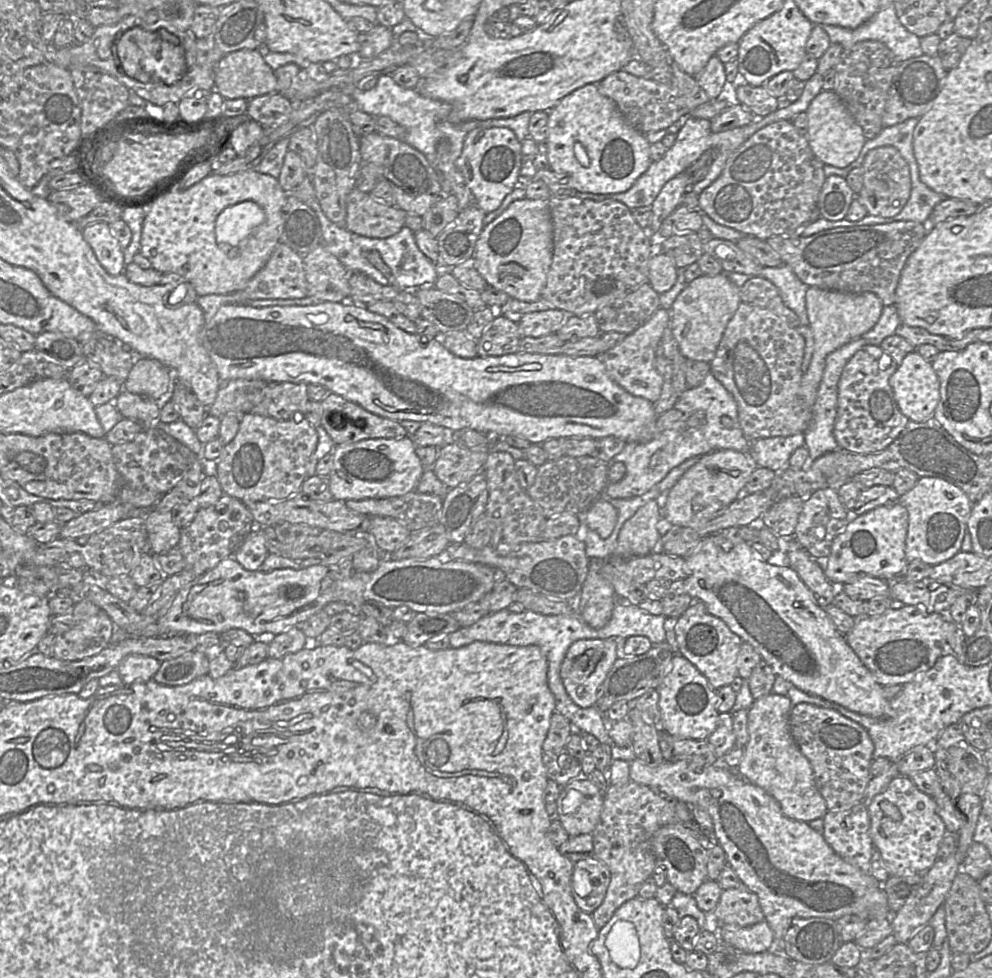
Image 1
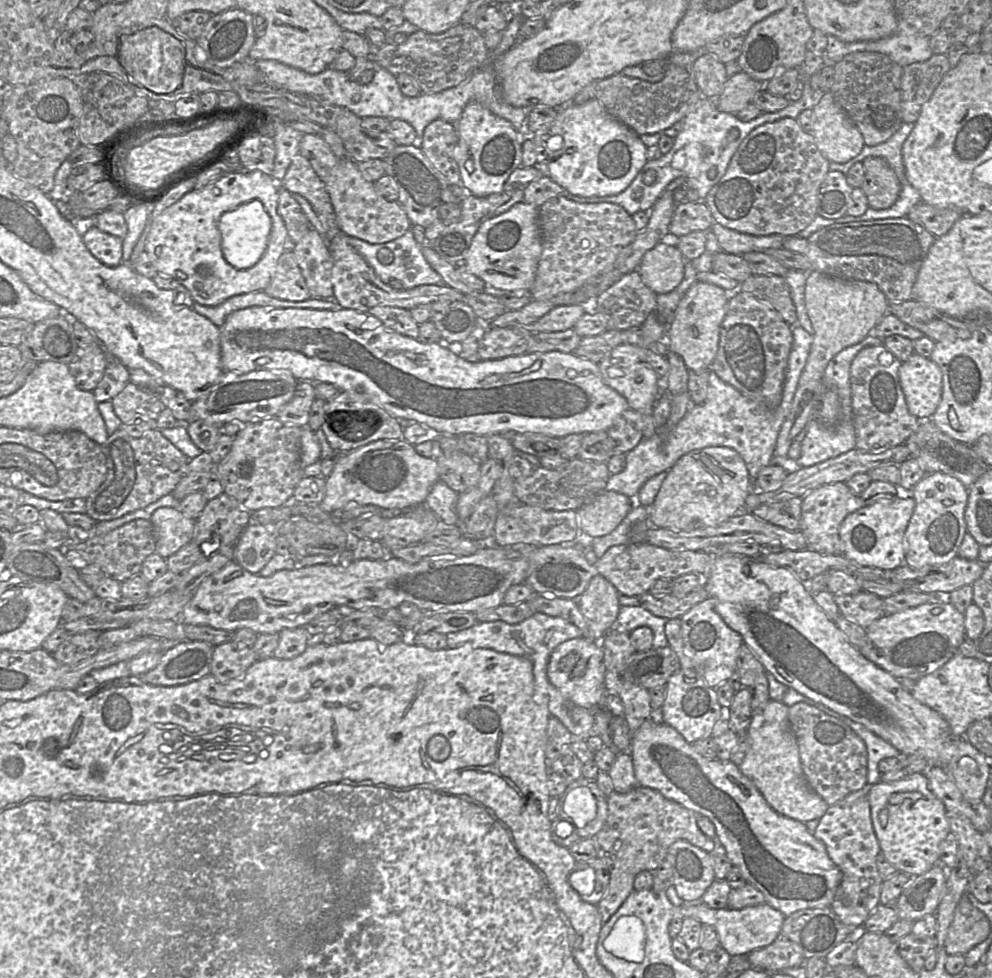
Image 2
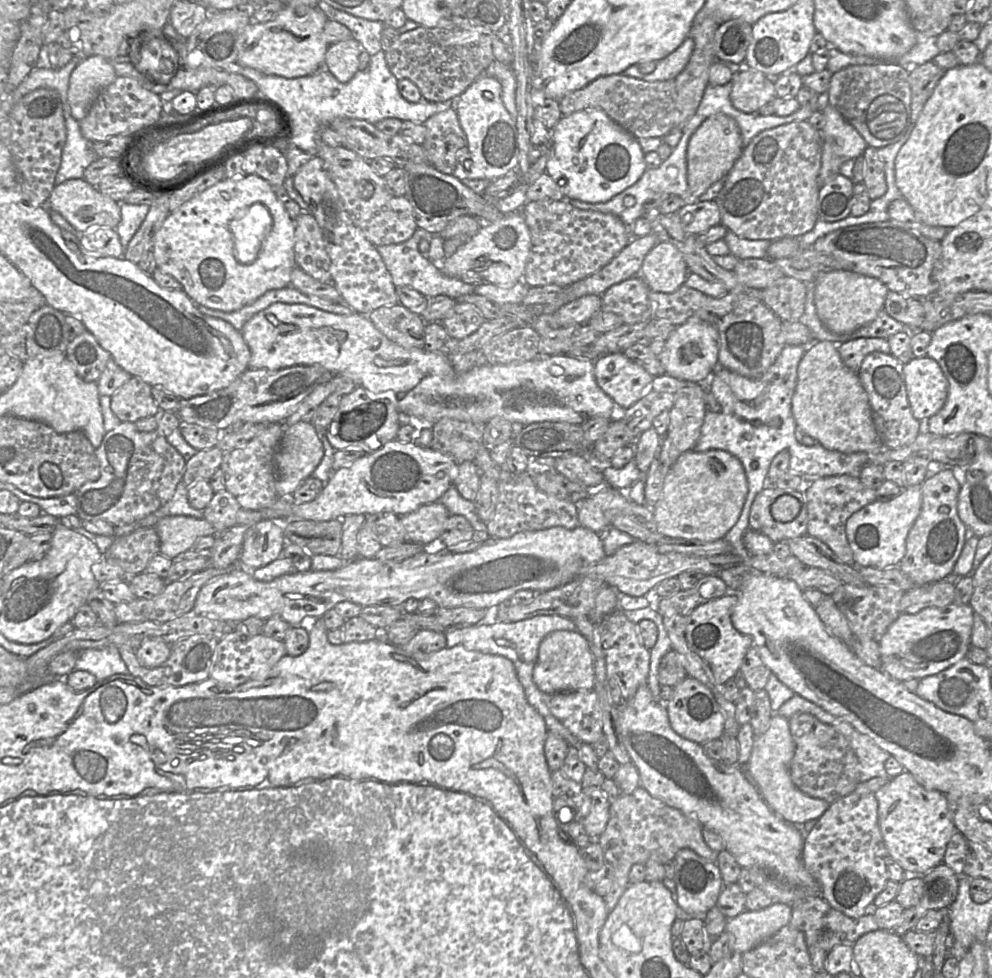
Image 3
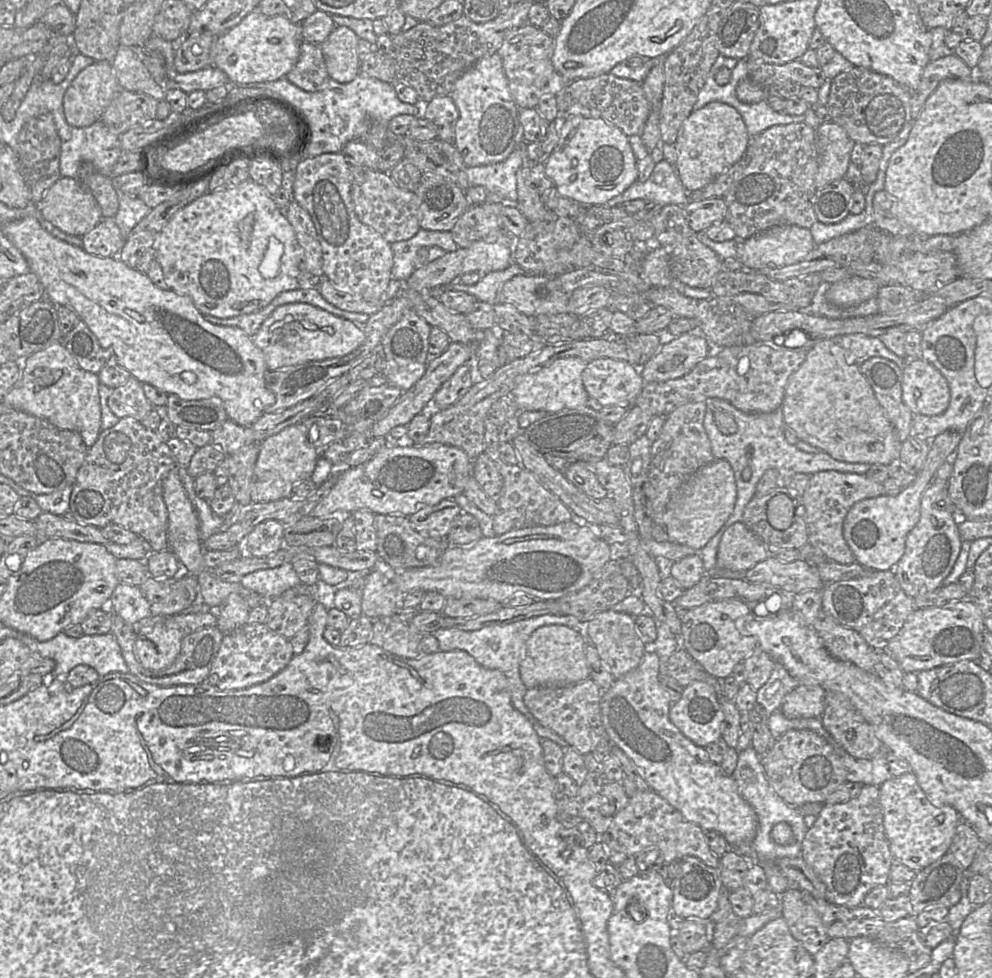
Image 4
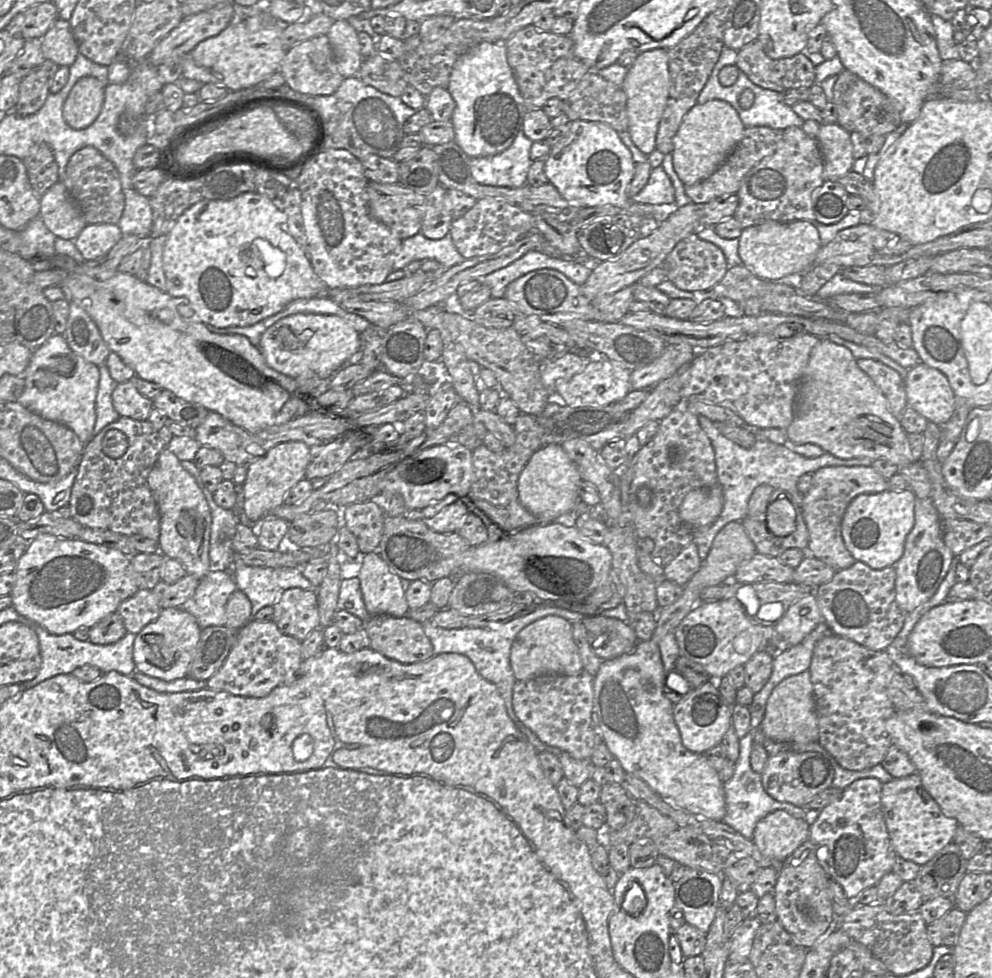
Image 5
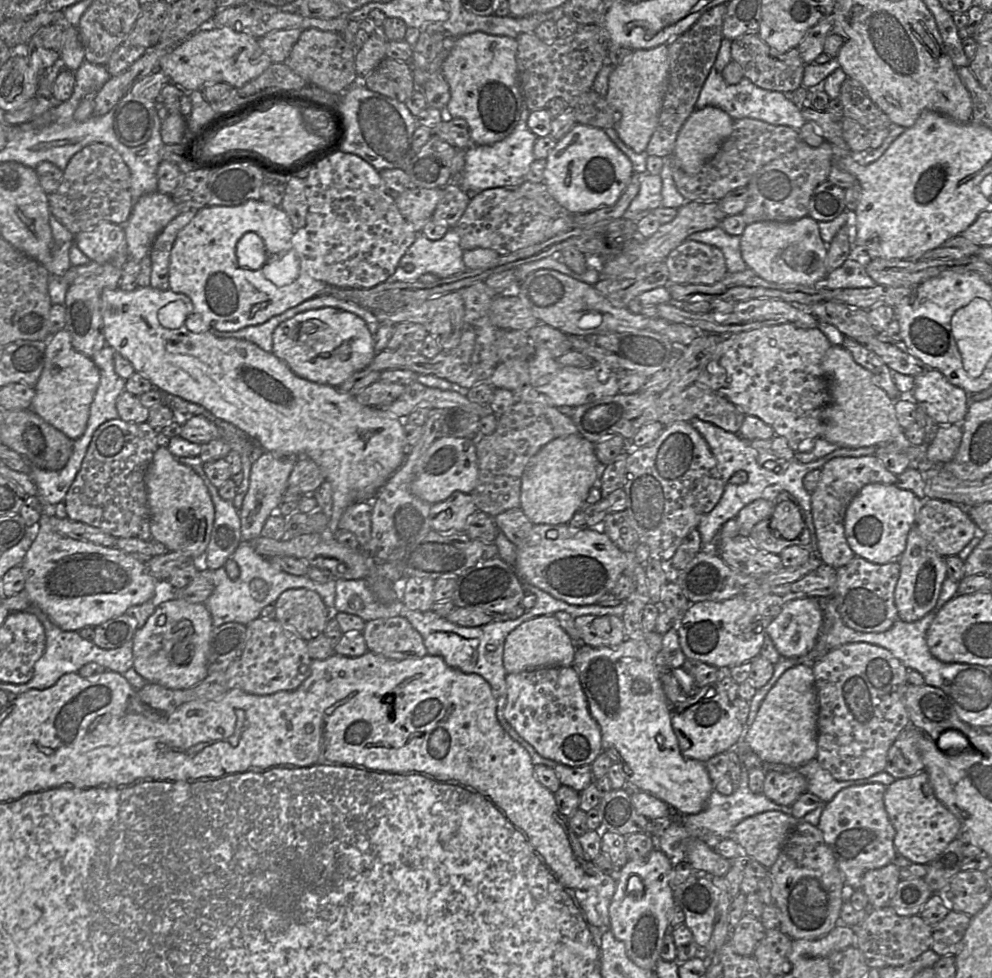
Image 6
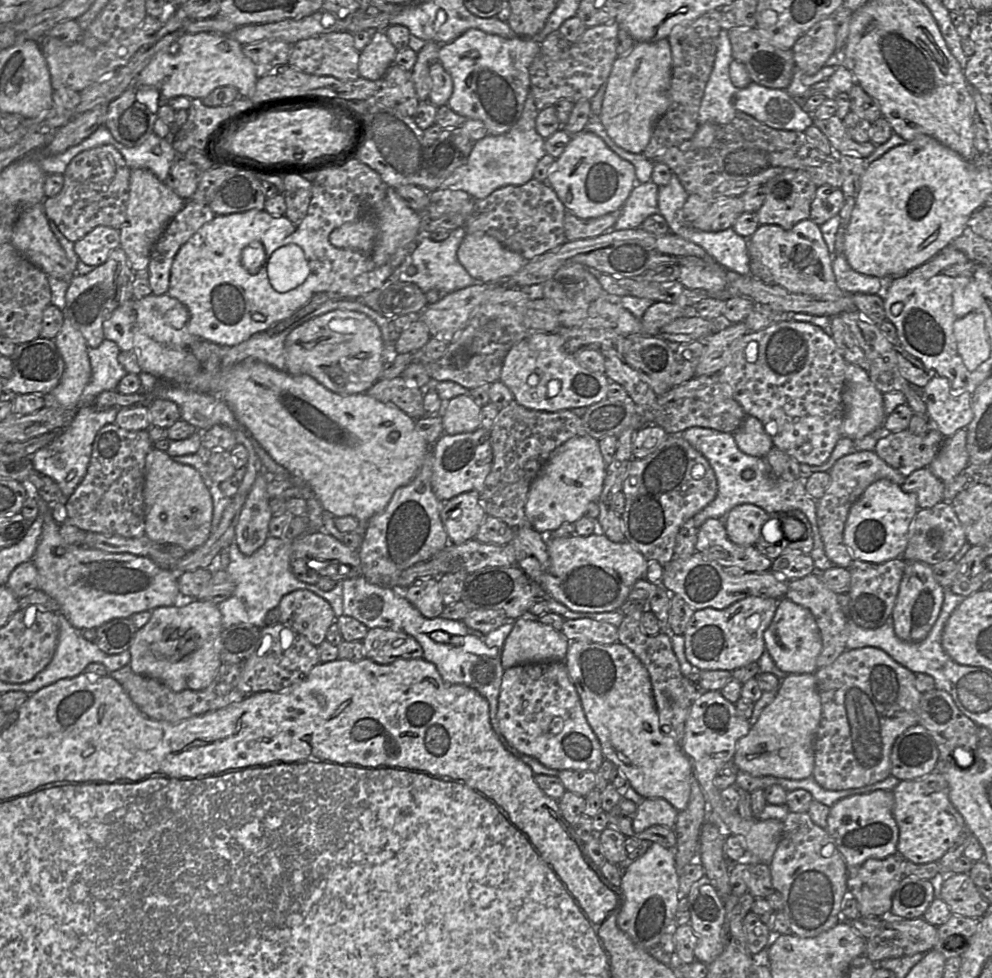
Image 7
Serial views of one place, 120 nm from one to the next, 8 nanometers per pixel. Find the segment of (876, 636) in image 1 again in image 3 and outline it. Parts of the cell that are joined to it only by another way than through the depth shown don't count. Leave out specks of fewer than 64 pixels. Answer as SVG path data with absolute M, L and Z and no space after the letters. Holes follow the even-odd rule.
M951 603L944 607L927 607L915 614L902 613L889 626L879 643L882 670L898 681L920 680L935 675L954 665L964 657L971 644L974 609L970 604Z

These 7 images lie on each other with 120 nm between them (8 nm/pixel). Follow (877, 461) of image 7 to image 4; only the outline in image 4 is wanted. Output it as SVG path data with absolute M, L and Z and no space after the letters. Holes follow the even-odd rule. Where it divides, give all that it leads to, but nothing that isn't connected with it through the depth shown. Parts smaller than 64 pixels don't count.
M821 471L810 476L803 494L805 522L808 529L808 543L819 550L828 560L840 564L852 564L856 558L843 536L844 519L850 508L857 502L885 494L884 486L865 474Z

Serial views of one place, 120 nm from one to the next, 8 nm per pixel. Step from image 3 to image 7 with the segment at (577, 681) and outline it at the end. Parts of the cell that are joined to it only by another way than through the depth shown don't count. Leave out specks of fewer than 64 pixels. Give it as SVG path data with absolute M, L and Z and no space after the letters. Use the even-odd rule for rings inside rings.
M518 618L504 642L501 663L506 670L526 663L564 662L569 644L561 631L552 626Z

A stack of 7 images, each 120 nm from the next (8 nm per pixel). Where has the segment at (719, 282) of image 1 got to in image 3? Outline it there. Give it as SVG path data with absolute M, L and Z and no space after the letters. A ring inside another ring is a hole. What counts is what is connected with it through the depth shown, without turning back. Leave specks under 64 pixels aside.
M692 316L682 325L676 326L670 333L658 359L665 374L683 381L703 383L708 381L718 368L719 347L720 340L717 329L697 316Z

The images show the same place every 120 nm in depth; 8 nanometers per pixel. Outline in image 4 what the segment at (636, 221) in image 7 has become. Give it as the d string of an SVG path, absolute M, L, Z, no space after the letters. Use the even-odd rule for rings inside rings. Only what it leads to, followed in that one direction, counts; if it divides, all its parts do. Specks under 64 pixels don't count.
M664 159L655 165L651 177L645 182L636 181L622 194L608 201L603 207L616 207L625 202L642 199L659 205L685 206L689 201L702 200L702 190L689 196L682 182L677 179L672 166Z

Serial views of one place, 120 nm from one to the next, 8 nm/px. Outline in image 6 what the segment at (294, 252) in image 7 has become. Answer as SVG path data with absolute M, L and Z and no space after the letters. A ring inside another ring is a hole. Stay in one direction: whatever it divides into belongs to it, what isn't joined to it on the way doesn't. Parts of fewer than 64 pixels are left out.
M248 200L242 204L236 206L205 206L197 211L193 219L181 229L175 242L173 244L171 254L170 254L170 263L169 263L169 289L175 293L184 294L192 302L193 312L200 314L201 319L195 319L195 316L187 317L185 321L185 326L188 330L193 333L202 333L214 329L219 332L233 332L240 330L247 326L255 326L263 324L274 316L280 315L285 311L294 308L306 300L312 299L316 296L327 295L325 292L328 292L328 288L334 288L336 286L329 285L322 281L315 280L315 275L306 274L305 266L301 262L301 258L295 247L291 247L291 237L295 229L292 226L289 216L281 209L281 207L273 206L269 203L266 203L262 200ZM248 232L254 232L258 234L264 241L265 248L267 251L267 261L259 270L249 270L242 268L237 259L236 246L238 241L242 236Z

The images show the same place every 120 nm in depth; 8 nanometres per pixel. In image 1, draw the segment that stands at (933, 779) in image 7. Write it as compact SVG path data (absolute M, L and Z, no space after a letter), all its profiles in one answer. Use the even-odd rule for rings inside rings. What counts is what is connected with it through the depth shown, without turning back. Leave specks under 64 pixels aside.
M898 775L881 793L873 797L867 808L870 817L869 832L873 845L879 850L890 876L924 874L933 866L937 860L937 853L946 827L937 814L937 805L931 796L920 791L909 777Z

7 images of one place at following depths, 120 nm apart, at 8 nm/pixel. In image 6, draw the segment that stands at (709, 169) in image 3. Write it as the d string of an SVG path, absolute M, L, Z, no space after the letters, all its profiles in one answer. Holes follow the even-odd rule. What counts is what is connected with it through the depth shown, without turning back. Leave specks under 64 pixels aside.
M706 106L702 109L695 109L678 134L672 157L687 174L699 173L705 163L718 152L722 143L732 133L733 124L734 120L718 107Z

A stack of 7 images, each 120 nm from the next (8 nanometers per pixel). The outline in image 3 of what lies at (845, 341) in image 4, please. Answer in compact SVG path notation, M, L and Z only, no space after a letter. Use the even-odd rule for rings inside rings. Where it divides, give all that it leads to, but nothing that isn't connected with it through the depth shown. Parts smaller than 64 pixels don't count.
M859 337L838 345L838 351L843 363L852 371L858 373L864 358L874 352L891 354L888 340L885 338Z

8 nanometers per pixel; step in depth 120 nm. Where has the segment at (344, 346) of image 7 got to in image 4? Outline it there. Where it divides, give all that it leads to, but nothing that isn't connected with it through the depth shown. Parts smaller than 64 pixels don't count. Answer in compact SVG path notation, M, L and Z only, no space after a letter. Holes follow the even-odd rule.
M307 303L277 307L252 337L262 351L269 370L276 371L308 361L345 356L365 340L362 327Z

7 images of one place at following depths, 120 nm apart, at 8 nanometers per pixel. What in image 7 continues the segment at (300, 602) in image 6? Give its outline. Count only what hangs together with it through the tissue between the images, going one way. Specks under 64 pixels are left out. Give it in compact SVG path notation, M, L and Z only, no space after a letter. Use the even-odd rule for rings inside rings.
M305 589L284 595L278 608L280 623L294 629L315 646L326 640L329 627L336 621L330 603Z

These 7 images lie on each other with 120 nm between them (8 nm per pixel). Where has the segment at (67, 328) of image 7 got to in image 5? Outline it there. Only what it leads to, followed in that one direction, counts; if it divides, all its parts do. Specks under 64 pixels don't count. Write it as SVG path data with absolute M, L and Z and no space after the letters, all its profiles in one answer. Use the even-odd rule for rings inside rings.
M54 334L33 351L23 377L25 389L18 403L45 419L70 428L83 444L92 439L100 377L98 366L74 353L63 335Z

